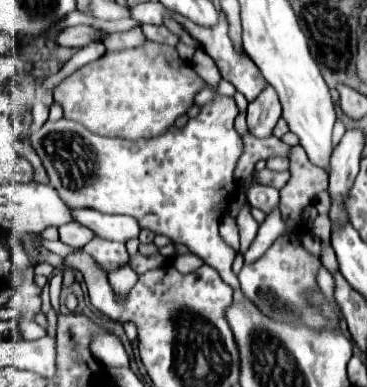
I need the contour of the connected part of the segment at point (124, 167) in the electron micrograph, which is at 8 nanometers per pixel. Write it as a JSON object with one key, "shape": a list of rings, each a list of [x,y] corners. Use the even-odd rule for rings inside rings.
{"shape":[[[217,96],[183,130],[173,126],[161,136],[137,140],[137,146],[131,140],[93,134],[67,118],[45,122],[43,128],[29,134],[29,140],[31,135],[31,146],[43,162],[49,184],[67,206],[125,214],[135,218],[139,228],[169,236],[175,244],[185,244],[233,288],[233,302],[245,302],[239,280],[231,272],[235,250],[221,240],[215,214],[219,202],[237,194],[233,170],[243,152],[243,140],[233,128],[237,114],[233,98]]]}

